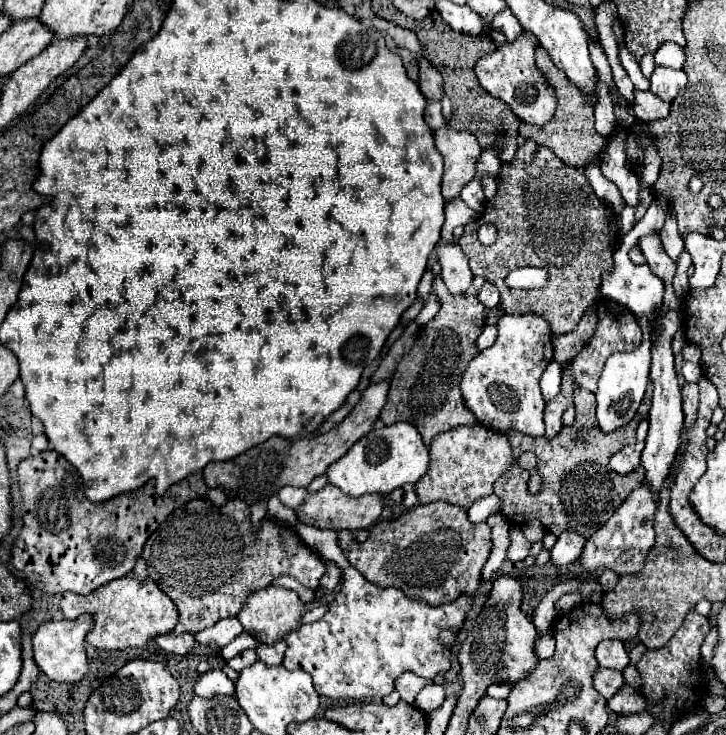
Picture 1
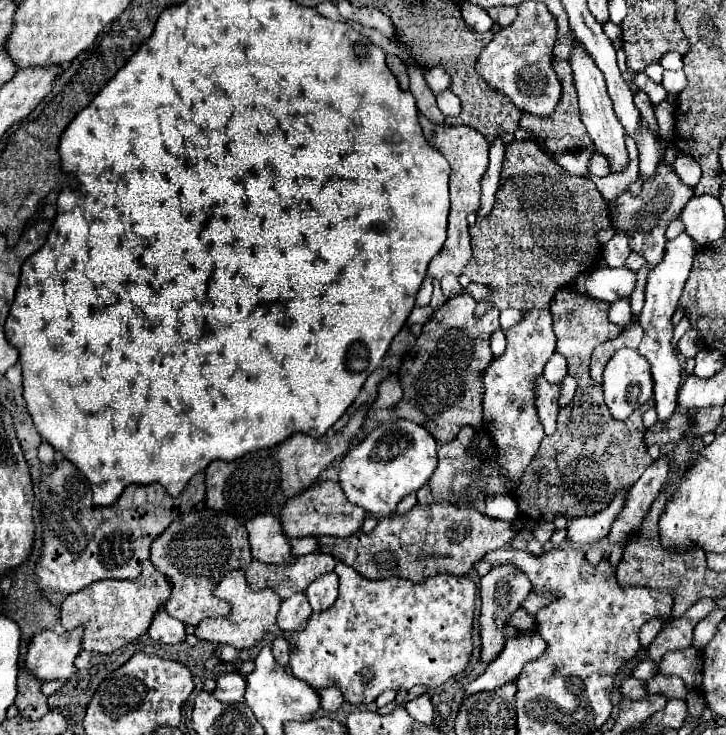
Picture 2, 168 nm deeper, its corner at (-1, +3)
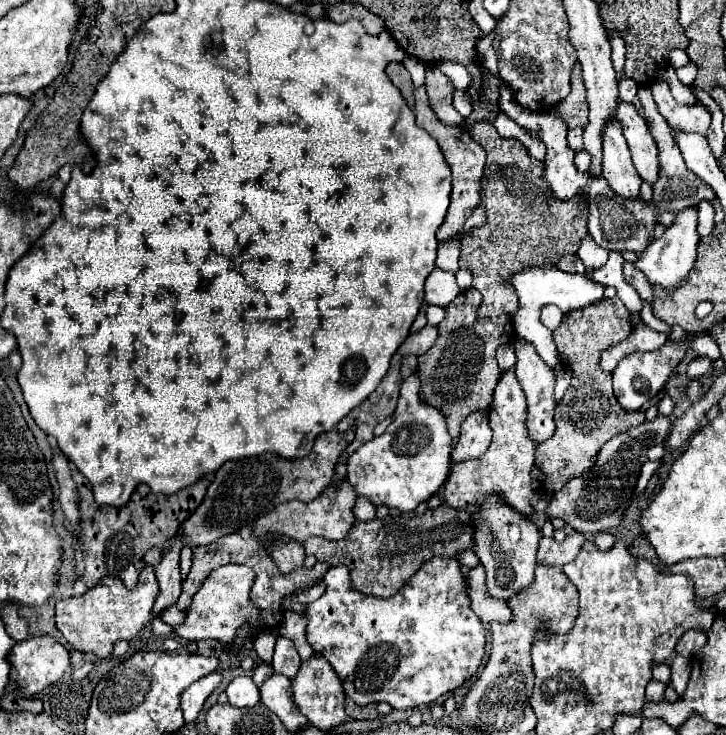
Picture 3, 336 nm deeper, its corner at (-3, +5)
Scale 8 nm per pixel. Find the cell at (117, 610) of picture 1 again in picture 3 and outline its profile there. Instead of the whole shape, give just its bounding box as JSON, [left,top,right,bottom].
[57,565,159,657]

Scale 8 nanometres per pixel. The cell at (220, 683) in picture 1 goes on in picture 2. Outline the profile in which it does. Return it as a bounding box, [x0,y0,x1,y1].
[213,673,247,703]

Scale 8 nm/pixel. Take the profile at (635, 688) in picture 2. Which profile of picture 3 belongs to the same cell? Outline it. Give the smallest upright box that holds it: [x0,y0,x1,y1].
[645,679,667,703]

